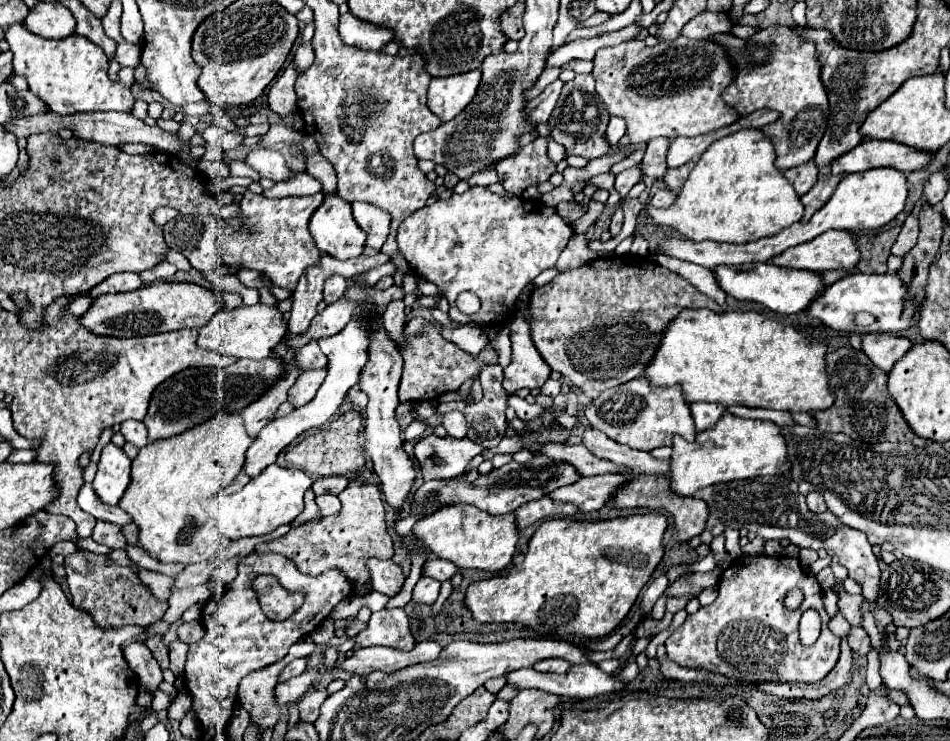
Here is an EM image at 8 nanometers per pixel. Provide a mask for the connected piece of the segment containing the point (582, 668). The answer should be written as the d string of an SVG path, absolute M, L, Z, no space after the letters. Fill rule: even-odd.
M573 665L567 673L539 673L535 669L517 669L517 673L507 675L509 683L517 689L539 689L547 693L589 699L609 693L619 693L627 689L627 683L615 675L603 673L597 665Z

